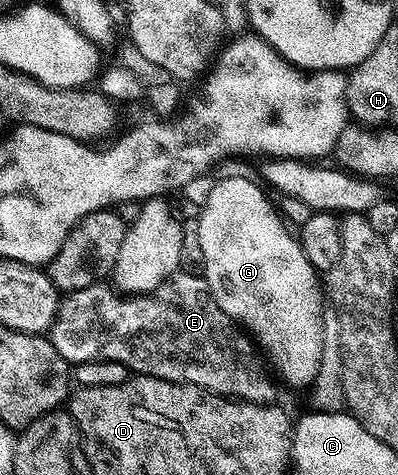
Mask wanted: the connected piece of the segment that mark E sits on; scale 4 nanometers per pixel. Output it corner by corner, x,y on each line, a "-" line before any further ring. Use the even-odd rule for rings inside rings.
178,272
174,277
169,278
161,288
146,295
120,295
107,283
90,285
81,291
73,291
62,298
59,316
56,317
55,324
49,330
49,339
53,343
53,347
57,347
59,354
72,366
85,363
86,361
116,361
119,364
123,364
132,374
156,377
166,381
176,381
186,385
196,385
207,390
209,393
217,393
221,397
230,397
232,401
248,401
254,405
269,405
276,400
275,381
267,374
267,371
269,372
269,365
265,360
264,354
257,348
256,342
217,305
213,291
210,290
209,283
203,275

